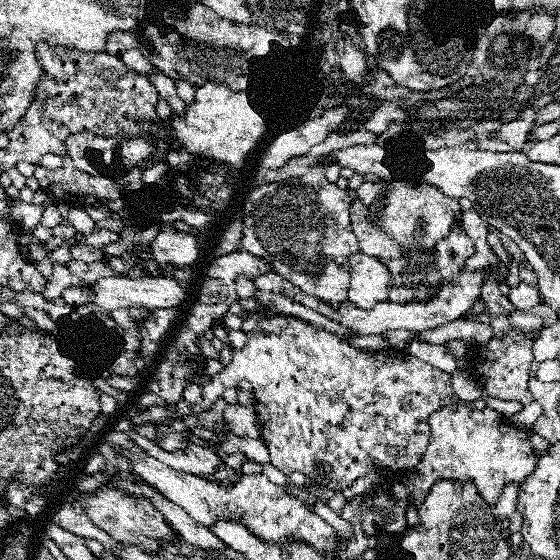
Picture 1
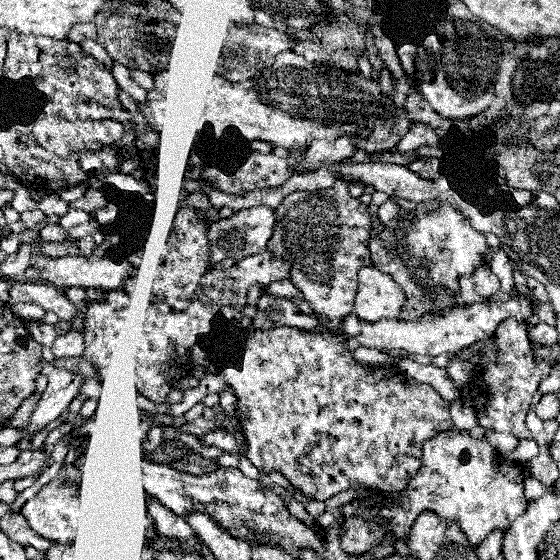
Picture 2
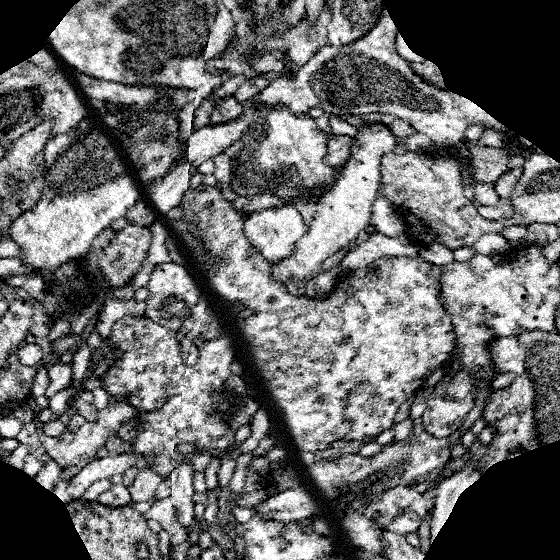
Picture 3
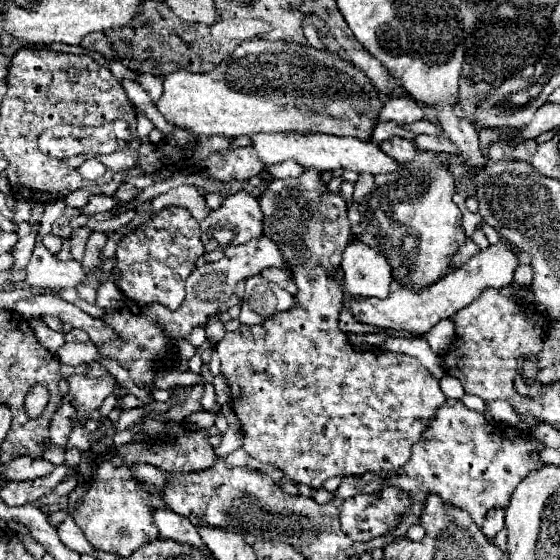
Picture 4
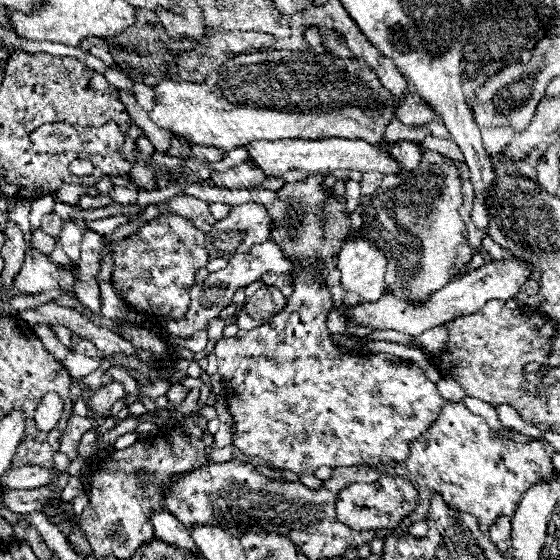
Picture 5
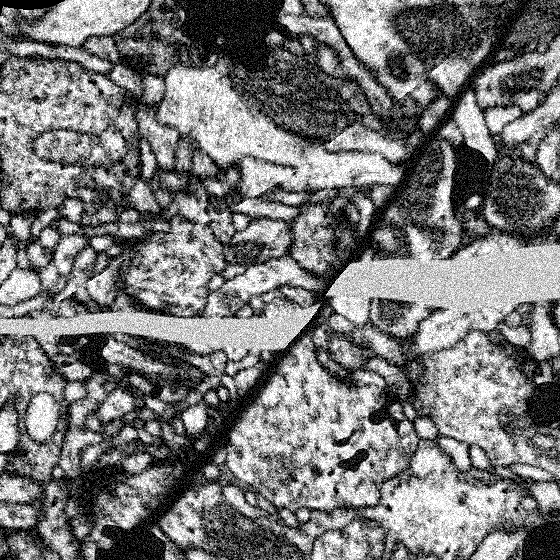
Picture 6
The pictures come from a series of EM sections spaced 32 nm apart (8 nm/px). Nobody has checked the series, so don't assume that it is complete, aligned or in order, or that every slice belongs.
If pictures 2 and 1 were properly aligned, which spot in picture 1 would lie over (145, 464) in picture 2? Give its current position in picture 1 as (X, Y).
(163, 468)

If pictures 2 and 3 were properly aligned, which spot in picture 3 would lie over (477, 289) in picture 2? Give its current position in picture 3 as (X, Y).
(337, 155)

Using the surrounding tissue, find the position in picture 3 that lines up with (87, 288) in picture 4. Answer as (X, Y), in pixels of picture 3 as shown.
(109, 437)

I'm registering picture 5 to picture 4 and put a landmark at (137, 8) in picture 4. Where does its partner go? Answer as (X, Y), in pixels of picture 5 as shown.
(127, 14)

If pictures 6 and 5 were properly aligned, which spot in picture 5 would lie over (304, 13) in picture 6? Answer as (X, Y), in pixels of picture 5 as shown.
(302, 6)

